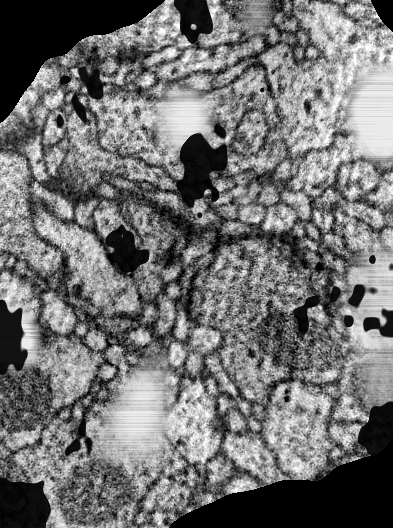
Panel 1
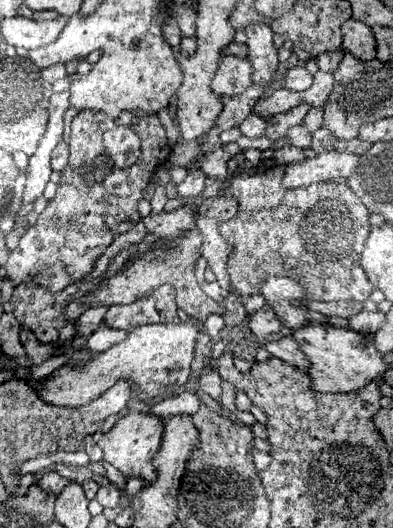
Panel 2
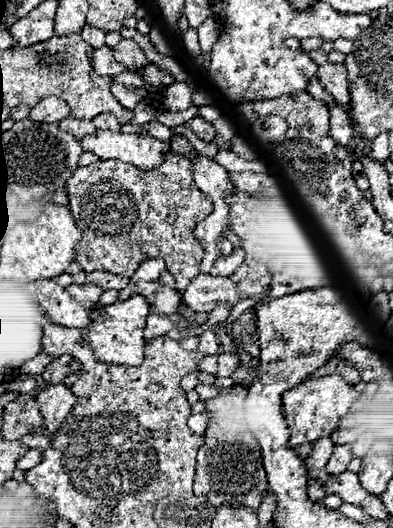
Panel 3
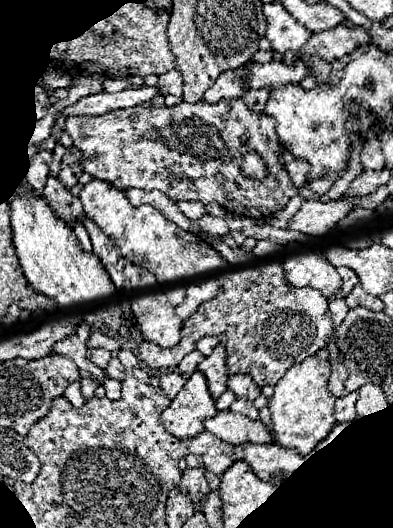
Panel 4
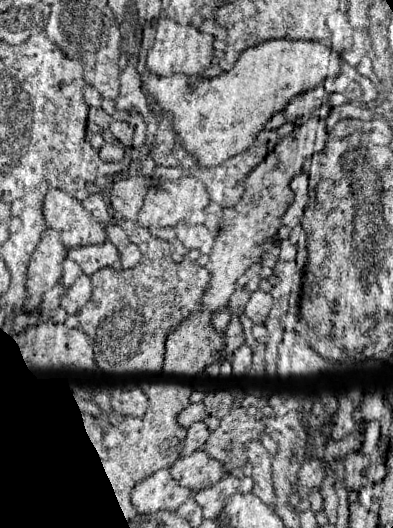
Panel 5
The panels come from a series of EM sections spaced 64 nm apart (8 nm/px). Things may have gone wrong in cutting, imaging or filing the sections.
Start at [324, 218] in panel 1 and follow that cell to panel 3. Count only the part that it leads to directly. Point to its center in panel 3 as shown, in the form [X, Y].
[176, 97]

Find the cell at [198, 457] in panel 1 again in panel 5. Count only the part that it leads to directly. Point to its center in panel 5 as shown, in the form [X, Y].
[75, 225]

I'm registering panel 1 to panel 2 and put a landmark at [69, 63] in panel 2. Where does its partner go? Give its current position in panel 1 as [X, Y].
[296, 29]

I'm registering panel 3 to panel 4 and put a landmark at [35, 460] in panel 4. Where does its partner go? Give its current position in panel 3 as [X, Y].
[171, 498]

